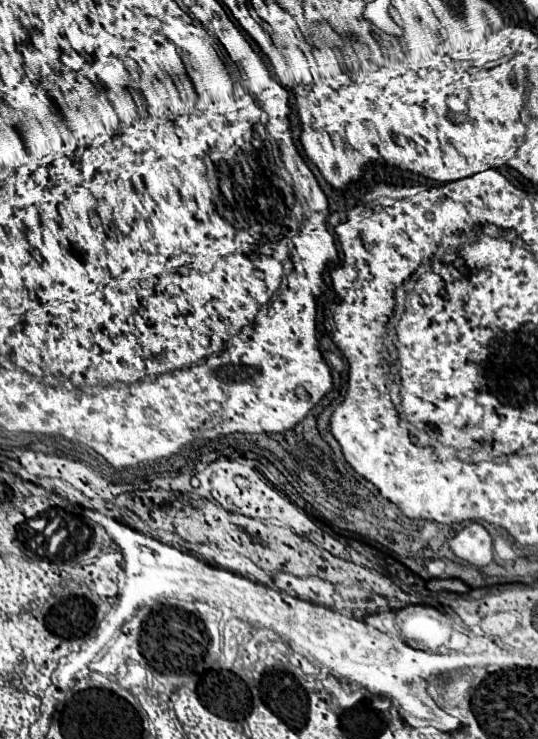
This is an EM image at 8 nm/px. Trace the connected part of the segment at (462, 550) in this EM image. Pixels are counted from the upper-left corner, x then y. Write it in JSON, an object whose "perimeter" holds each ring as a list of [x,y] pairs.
{"perimeter":[[[472,522],[450,540],[450,550],[472,566],[486,566],[492,562],[492,538],[488,530]]]}

